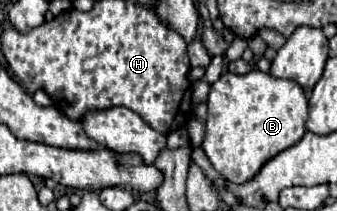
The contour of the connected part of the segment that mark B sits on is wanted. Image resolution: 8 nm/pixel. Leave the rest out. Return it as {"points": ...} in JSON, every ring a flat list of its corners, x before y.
{"points":[[258,69,246,73,246,75,234,75,224,73,216,83,210,87,208,95,208,119,206,119,206,135,202,149,206,157,210,159,212,167,228,181,242,185,258,175,262,165,282,153,284,149,294,147,304,131,306,131,306,117,308,117,308,101,304,95,304,89,288,79,274,79,268,73,262,73]]}

